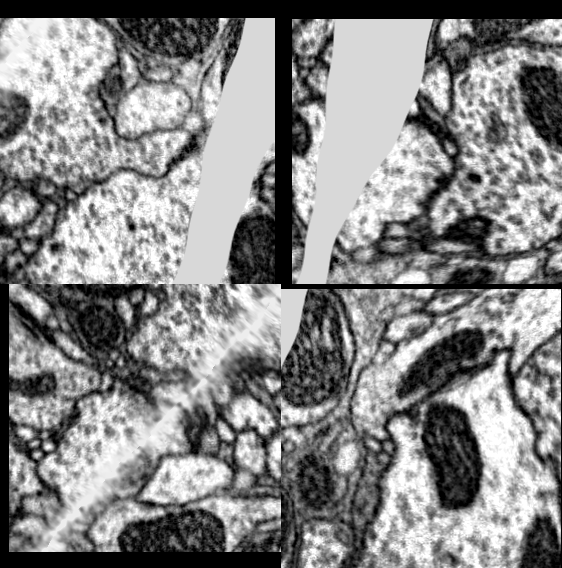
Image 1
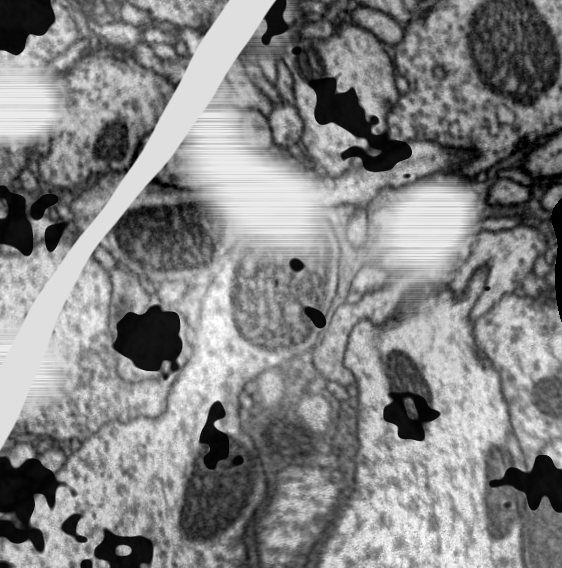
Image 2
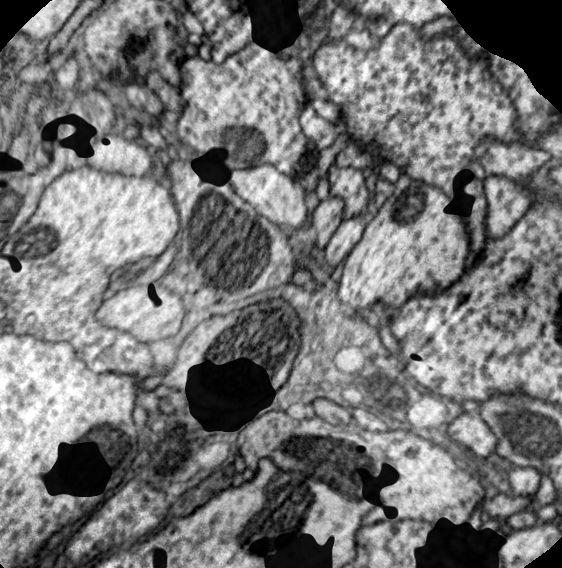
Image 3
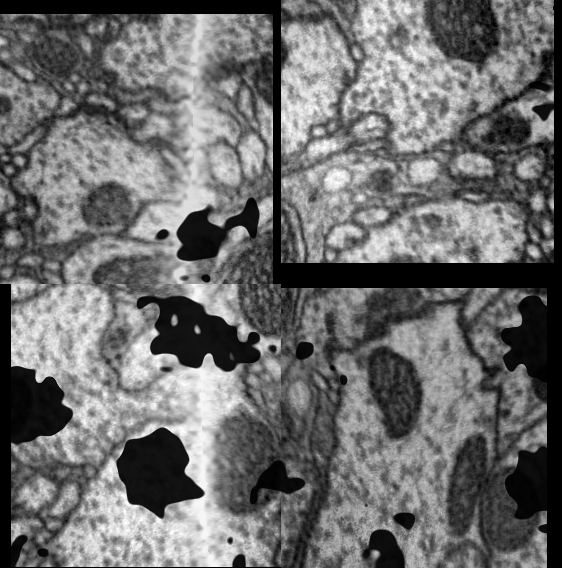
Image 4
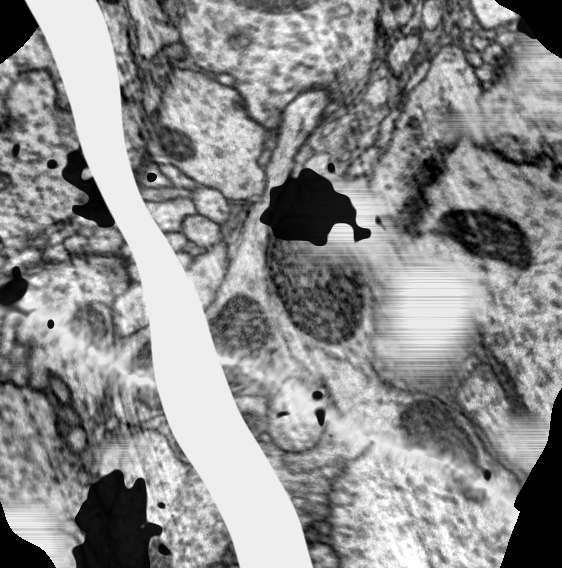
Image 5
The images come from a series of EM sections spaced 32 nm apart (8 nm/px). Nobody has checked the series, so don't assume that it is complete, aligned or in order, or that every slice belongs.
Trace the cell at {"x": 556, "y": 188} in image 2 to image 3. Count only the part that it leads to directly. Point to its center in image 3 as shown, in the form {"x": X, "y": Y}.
{"x": 525, "y": 483}

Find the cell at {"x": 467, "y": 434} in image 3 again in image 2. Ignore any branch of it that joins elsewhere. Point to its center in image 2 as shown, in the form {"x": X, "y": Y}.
{"x": 504, "y": 192}

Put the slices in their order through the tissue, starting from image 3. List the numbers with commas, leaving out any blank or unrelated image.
3, 1, 4, 5, 2

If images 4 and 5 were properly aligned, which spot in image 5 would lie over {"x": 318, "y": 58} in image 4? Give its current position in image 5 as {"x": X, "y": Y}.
{"x": 208, "y": 114}

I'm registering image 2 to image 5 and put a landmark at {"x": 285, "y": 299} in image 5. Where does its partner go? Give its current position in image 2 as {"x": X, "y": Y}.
{"x": 248, "y": 262}

